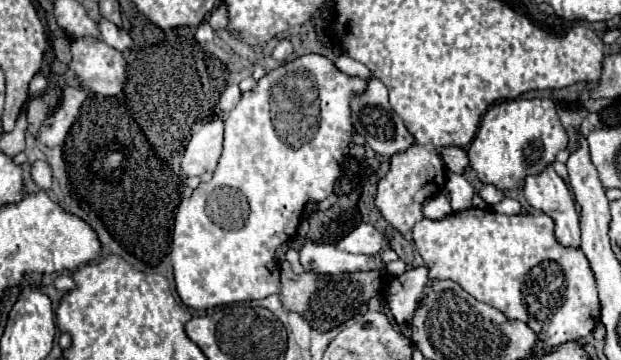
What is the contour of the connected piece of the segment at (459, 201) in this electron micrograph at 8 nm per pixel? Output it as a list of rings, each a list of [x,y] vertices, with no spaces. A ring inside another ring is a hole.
[[[448,174],[448,182],[446,182],[446,190],[450,192],[450,204],[452,210],[466,210],[472,206],[472,196],[474,196],[474,188],[468,184],[468,180],[460,174]]]

